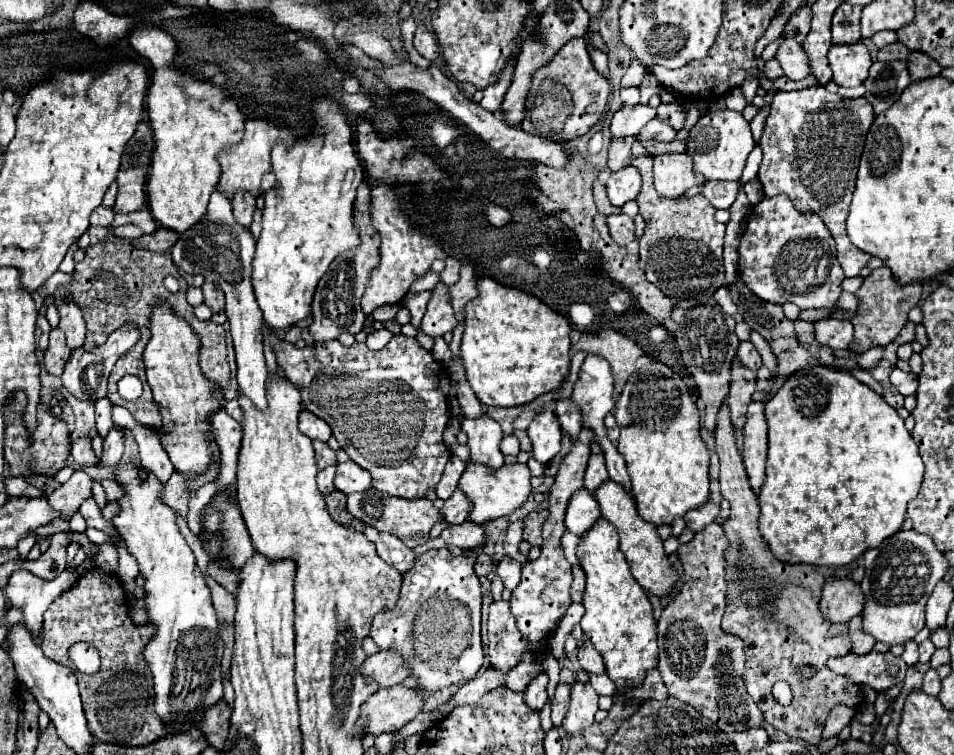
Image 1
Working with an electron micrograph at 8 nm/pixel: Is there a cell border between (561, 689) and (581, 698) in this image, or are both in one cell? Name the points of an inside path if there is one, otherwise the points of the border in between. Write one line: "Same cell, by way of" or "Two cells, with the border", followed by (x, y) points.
Two cells, with the border (561, 727), (567, 712), (567, 707), (570, 703), (572, 684)

